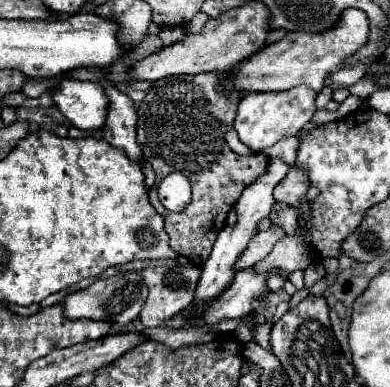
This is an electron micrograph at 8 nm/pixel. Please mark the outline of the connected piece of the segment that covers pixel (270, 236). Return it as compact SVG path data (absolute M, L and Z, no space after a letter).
M271 225L267 231L257 233L257 237L253 237L253 241L249 241L249 245L247 245L245 255L241 257L241 261L237 261L237 271L243 269L243 267L259 263L273 249L273 245L279 239L283 239L283 237L285 237L285 231L279 225Z

